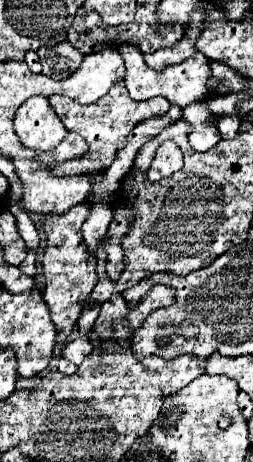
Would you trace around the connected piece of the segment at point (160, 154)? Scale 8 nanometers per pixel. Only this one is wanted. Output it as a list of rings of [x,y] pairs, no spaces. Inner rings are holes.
[[[167,141],[158,148],[156,158],[146,170],[146,176],[148,176],[148,182],[158,182],[160,178],[172,176],[180,168],[182,168],[182,152],[173,141]]]

